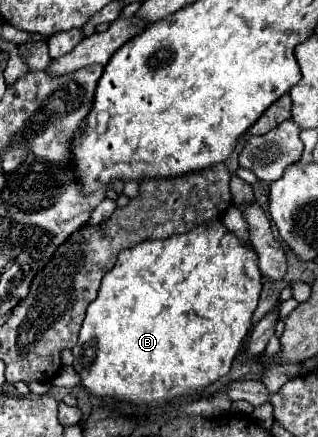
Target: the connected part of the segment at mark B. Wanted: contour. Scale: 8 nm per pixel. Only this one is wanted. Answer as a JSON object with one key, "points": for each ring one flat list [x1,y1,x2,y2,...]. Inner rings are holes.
{"points":[[216,221,210,225,198,225,188,233,174,235,174,237,168,237,164,241,140,241,136,247,120,251,116,265,104,275,98,297,88,305,88,313,86,313,86,319,82,323,82,329,80,329,78,345,72,349,72,353,74,353,74,365,72,367,82,377,82,385,92,395,98,395,105,401,114,402,116,400,116,403,132,405,133,408,138,408,146,403,162,403,162,401,168,401,168,399,180,397,180,395,198,393,206,385,214,383,216,379,220,379,222,375,226,375,230,371,234,355,238,353,242,339,246,337,246,333,250,329,252,313,258,305,260,291,262,291,262,273,258,269,256,251,244,239,240,239,236,233,228,231,222,221]]}

